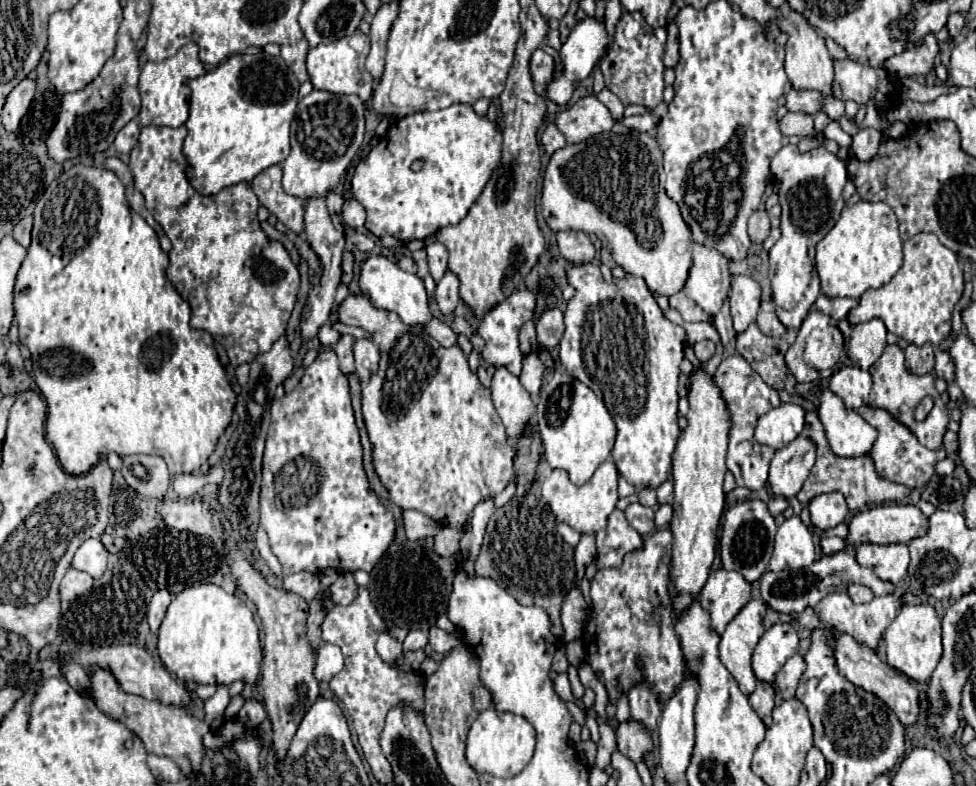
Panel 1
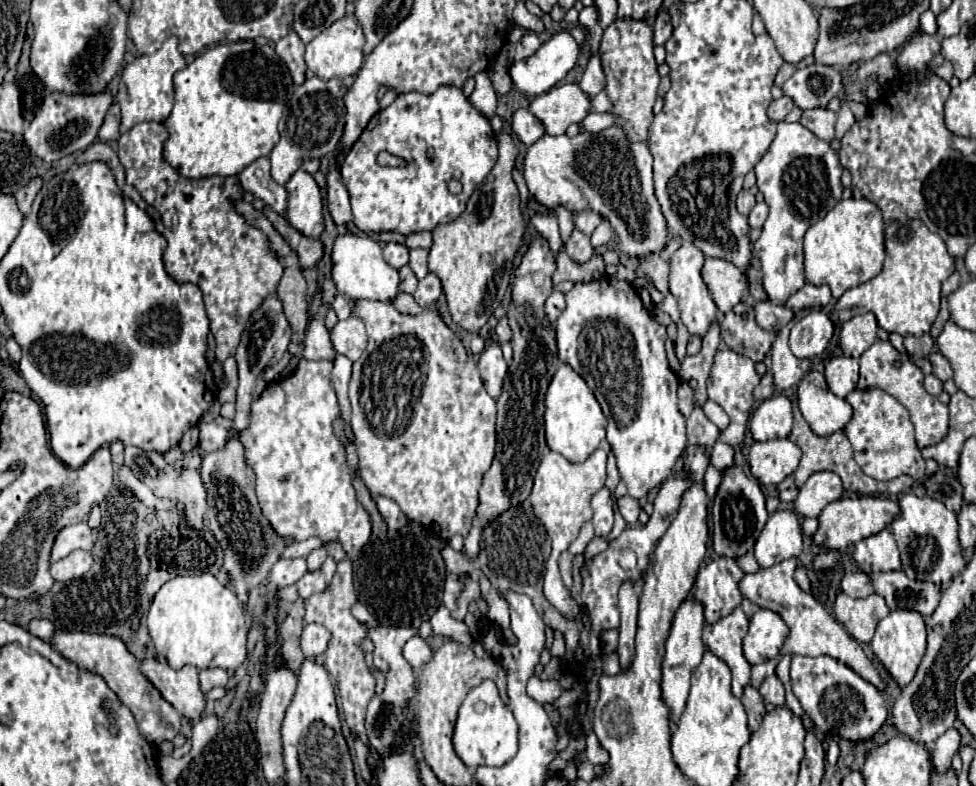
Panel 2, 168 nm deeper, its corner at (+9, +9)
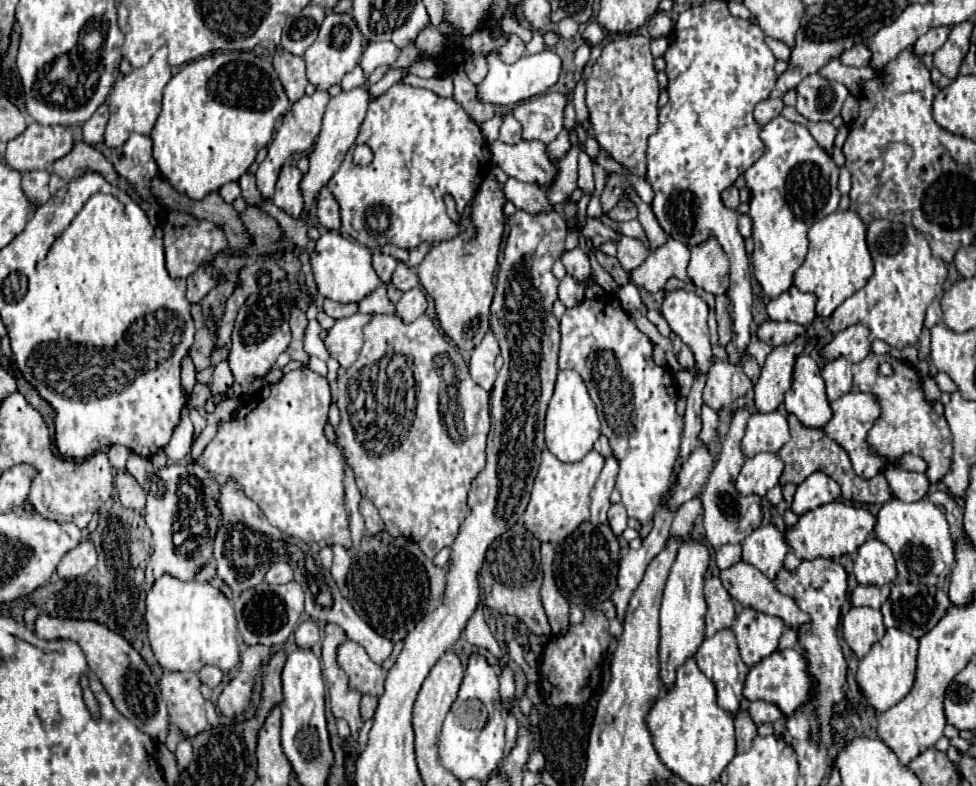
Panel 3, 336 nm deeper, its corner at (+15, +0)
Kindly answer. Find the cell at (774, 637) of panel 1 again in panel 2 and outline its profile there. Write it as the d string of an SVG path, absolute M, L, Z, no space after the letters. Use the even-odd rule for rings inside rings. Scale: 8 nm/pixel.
M759 608L749 620L749 632L743 640L743 652L749 664L761 664L775 658L789 634L783 618L773 612Z

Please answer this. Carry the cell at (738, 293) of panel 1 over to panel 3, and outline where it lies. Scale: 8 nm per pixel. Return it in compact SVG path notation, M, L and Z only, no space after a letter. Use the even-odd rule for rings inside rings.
M713 239L703 245L691 247L687 273L697 289L713 293L715 297L725 295L729 289L729 261Z

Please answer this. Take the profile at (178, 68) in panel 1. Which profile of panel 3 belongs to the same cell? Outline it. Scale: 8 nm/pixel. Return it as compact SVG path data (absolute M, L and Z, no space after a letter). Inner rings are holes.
M161 47L147 65L133 69L131 73L123 75L121 81L117 79L107 103L109 103L109 123L107 123L107 131L105 131L105 145L107 147L121 147L127 137L131 133L141 133L141 135L149 135L159 113L161 113L161 95L163 95L163 87L167 85L167 81L171 79L171 67L167 63L167 49Z

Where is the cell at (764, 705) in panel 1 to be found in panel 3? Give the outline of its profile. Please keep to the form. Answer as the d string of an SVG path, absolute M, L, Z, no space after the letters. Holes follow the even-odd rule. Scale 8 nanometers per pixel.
M739 709L735 711L735 735L737 735L737 753L749 751L751 741L757 735L757 725L749 717L749 711Z

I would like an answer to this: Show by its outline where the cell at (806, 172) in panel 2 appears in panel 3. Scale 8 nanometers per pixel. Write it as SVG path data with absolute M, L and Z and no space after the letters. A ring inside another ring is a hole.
M783 115L775 117L761 129L761 139L765 143L765 153L763 157L751 165L745 171L745 181L751 191L751 209L749 215L753 219L753 273L755 279L763 287L765 297L779 297L793 285L793 275L801 267L807 255L807 231L815 223L815 219L821 219L839 207L839 191L837 191L837 177L839 177L839 167L833 163L833 159L821 149L811 133L799 125L787 121Z

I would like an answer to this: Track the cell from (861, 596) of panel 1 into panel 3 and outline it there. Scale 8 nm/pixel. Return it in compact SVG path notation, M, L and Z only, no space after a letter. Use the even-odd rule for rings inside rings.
M857 585L849 593L849 601L855 607L873 607L873 609L879 609L881 603L889 597L889 589L891 589L891 585L883 585L883 587Z

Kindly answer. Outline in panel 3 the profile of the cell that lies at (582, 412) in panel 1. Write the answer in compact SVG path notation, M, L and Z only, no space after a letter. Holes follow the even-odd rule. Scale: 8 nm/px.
M559 371L555 381L555 393L549 401L545 417L545 445L563 463L581 461L599 439L599 415L595 403L591 401L581 377L575 371Z

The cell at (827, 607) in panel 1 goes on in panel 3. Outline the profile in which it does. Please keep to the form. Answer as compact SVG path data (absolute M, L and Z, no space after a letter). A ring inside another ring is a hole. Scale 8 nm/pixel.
M851 607L841 617L841 629L845 643L859 659L865 657L871 645L877 643L885 633L881 611L871 607Z

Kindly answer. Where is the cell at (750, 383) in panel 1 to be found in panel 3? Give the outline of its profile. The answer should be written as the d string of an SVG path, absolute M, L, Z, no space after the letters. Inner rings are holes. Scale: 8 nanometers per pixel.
M713 361L707 373L703 401L713 411L723 411L725 407L729 407L729 403L745 395L749 389L753 389L753 383L743 373L741 365L733 365L729 361Z

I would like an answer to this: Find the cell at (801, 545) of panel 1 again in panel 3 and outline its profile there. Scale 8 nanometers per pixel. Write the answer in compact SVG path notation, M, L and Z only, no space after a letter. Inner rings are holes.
M761 525L751 535L745 537L743 545L743 561L755 565L763 575L775 579L783 569L785 555L789 551L789 543L785 541L785 533L775 525Z

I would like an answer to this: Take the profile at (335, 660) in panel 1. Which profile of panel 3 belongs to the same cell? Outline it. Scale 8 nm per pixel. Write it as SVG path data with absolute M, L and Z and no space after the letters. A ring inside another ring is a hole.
M305 621L295 629L295 643L299 649L311 649L319 639L319 625L313 621Z

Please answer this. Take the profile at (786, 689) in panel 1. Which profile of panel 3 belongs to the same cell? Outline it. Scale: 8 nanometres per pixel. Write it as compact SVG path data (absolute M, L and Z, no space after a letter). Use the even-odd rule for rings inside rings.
M753 701L749 705L749 713L751 713L751 717L753 717L753 721L757 725L761 725L761 723L773 723L773 721L783 717L781 709L777 709L777 705L767 703L767 701Z

